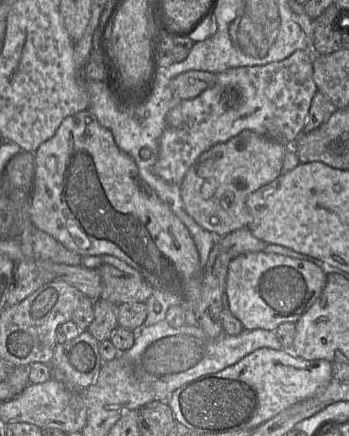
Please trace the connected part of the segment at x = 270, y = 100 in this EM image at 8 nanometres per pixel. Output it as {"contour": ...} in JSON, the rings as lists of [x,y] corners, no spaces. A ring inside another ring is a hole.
{"contour":[[[307,49],[297,50],[282,61],[266,65],[235,67],[220,72],[213,86],[195,98],[180,101],[168,112],[153,172],[170,183],[181,184],[189,167],[201,154],[237,136],[244,130],[253,131],[284,146],[292,146],[303,133],[303,127],[316,92],[317,86],[313,80],[313,55]]]}

